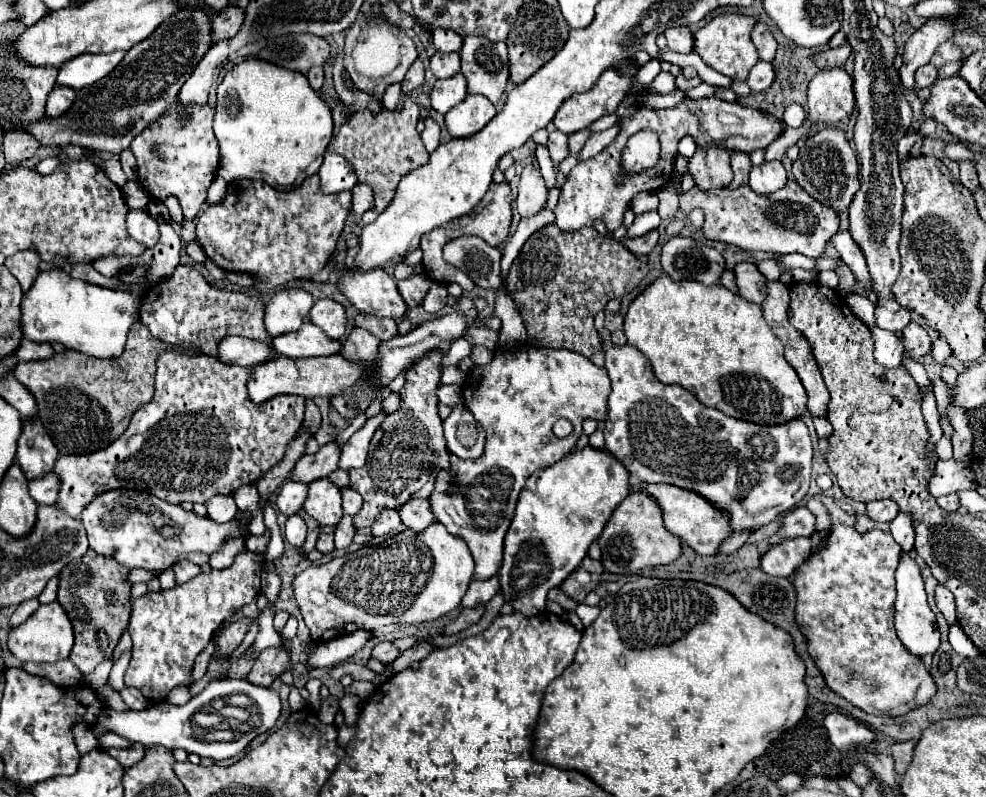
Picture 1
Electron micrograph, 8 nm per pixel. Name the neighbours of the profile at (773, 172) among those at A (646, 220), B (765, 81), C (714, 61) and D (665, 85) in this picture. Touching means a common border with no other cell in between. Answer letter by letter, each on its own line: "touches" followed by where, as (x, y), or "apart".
A: apart
B: apart
C: apart
D: apart

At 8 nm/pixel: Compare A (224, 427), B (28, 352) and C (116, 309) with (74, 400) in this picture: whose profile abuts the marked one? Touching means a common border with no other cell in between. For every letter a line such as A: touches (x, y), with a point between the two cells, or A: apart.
A: touches (132, 415)
B: touches (36, 360)
C: touches (107, 357)

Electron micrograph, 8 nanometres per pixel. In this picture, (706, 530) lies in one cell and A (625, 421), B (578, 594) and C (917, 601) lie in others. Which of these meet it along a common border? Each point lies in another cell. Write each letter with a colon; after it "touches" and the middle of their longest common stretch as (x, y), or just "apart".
A: touches (696, 494)
B: apart
C: apart

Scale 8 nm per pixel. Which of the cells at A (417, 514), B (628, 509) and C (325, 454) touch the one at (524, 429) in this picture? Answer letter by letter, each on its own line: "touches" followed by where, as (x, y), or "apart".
A: touches (431, 511)
B: apart
C: apart

